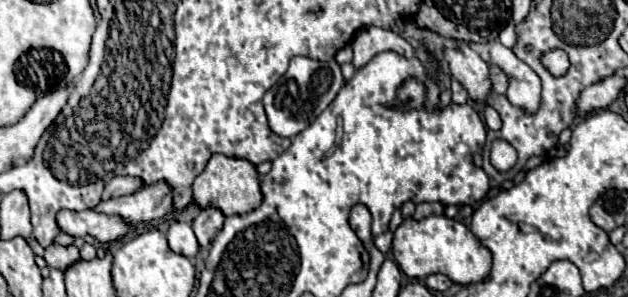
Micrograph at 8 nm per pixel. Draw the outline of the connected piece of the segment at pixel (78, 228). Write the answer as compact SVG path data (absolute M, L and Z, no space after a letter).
M59 210L55 216L55 222L59 224L59 230L63 234L69 234L73 238L83 238L89 234L103 244L115 242L131 230L131 226L127 226L121 218L105 216L93 210L83 210L83 212Z

